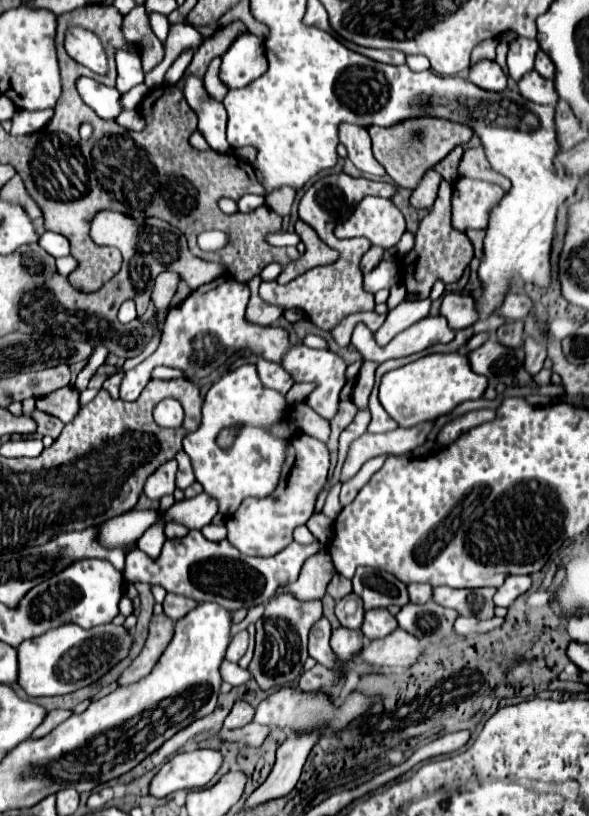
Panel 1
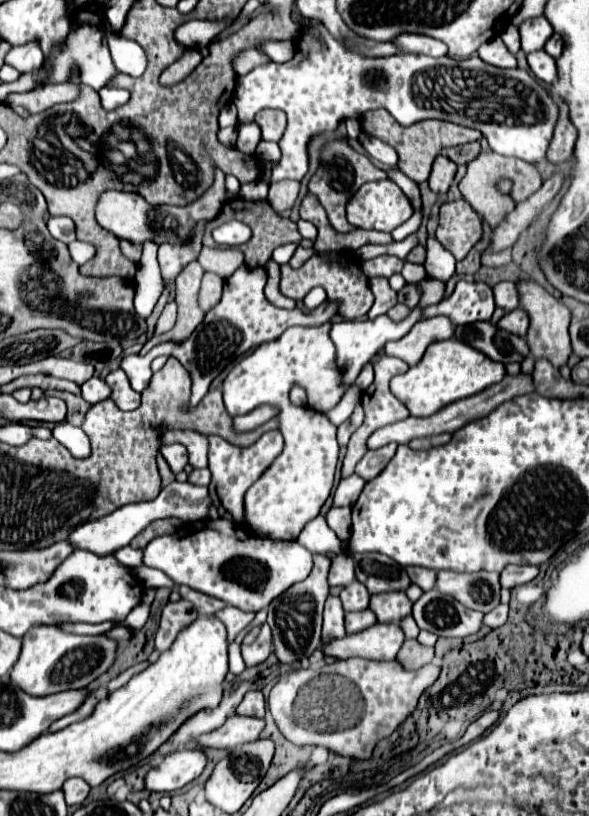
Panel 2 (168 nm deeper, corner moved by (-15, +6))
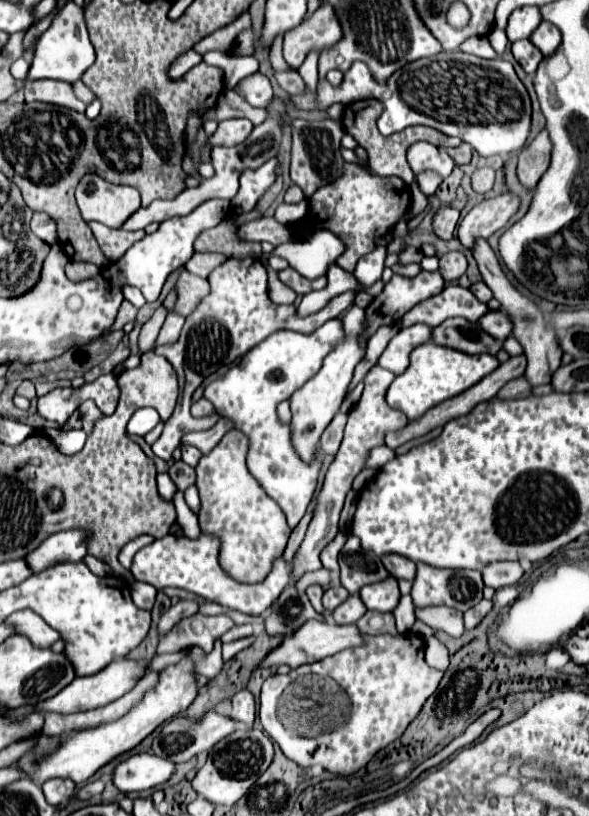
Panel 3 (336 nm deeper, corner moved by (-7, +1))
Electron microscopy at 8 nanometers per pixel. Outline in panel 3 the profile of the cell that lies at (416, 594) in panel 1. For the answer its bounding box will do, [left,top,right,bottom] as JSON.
[383,555,417,581]

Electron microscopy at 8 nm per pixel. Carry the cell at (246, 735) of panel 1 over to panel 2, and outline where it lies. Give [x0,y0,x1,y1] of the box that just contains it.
[195,714,265,750]

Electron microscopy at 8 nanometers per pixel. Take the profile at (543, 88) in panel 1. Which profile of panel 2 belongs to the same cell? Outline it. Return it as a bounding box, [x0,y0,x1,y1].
[527,50,557,84]

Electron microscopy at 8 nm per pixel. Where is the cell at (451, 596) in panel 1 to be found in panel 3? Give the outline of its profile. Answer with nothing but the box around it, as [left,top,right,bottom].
[411,563,483,611]

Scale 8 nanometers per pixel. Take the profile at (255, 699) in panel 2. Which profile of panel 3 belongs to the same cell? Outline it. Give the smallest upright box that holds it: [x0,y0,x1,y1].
[231,689,256,727]

